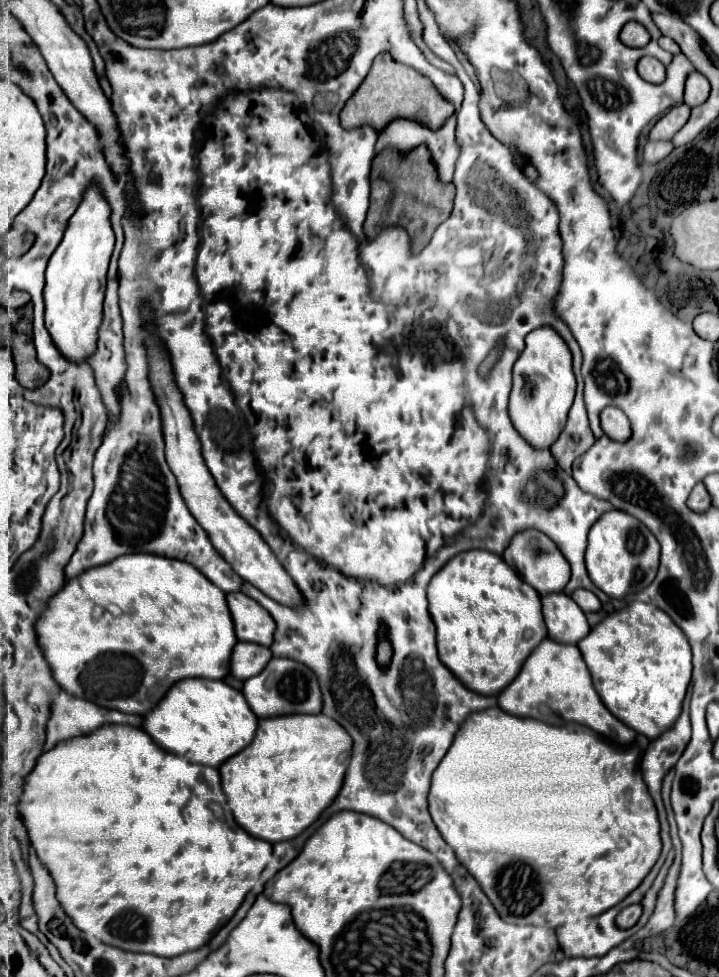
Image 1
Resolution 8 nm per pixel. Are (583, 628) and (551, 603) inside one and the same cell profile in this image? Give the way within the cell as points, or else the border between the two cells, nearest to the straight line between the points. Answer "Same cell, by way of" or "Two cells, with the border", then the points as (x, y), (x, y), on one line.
Same cell, by way of (570, 622), (563, 607), (553, 598)

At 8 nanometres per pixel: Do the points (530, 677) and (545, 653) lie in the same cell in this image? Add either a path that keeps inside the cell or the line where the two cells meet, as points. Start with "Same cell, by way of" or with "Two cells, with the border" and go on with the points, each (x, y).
Same cell, by way of (539, 666)

